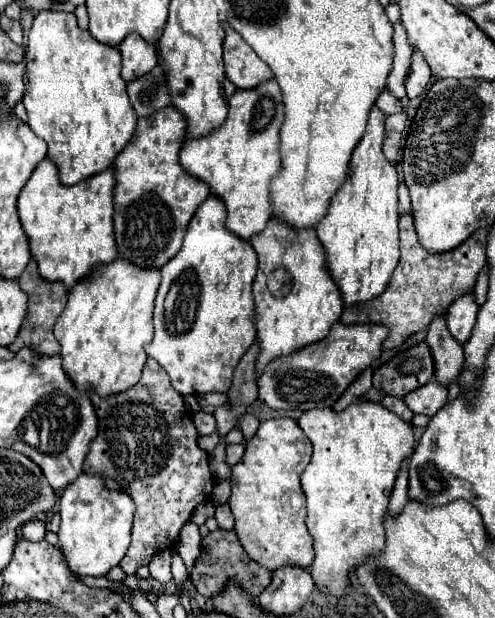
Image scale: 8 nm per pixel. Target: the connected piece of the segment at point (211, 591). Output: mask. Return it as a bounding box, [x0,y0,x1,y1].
[191,528,271,600]

